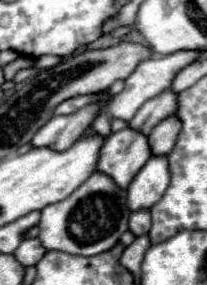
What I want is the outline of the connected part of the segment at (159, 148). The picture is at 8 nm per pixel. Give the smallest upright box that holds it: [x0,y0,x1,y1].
[148,115,180,155]

